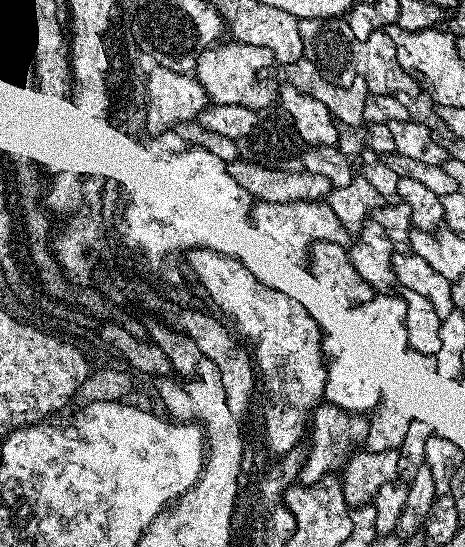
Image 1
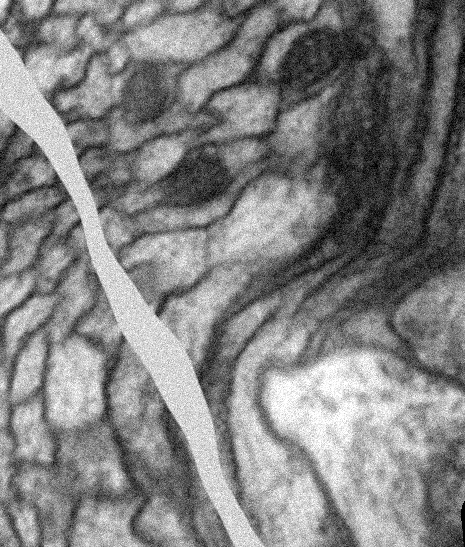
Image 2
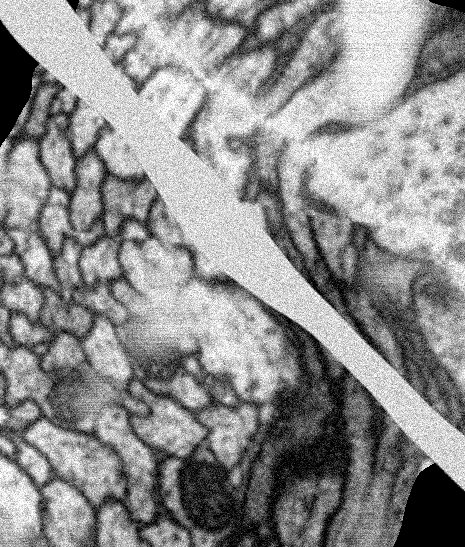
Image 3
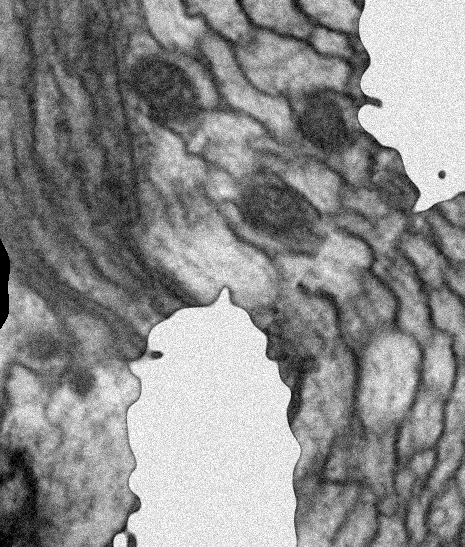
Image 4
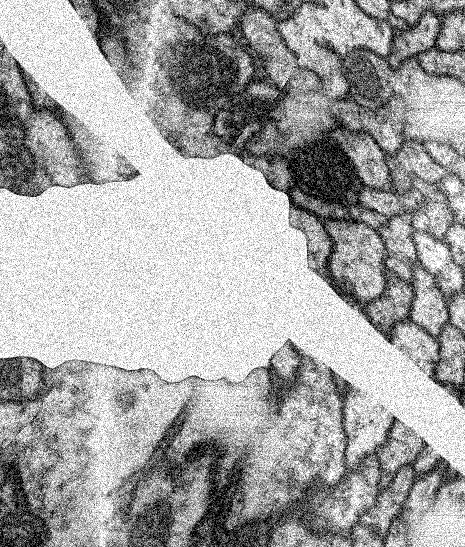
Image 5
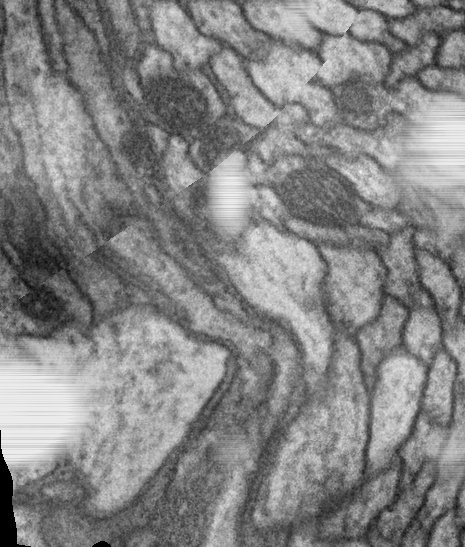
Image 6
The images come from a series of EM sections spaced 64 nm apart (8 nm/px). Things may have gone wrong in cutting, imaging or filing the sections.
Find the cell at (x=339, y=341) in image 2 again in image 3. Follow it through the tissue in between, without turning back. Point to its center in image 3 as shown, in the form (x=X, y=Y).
(x=374, y=254)

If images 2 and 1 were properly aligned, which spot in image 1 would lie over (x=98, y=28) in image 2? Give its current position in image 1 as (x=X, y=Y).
(x=383, y=8)

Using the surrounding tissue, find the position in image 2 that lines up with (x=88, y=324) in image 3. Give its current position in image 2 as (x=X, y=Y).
(x=123, y=177)

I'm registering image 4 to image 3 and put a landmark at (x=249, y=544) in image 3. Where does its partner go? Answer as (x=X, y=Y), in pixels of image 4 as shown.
(x=97, y=65)

